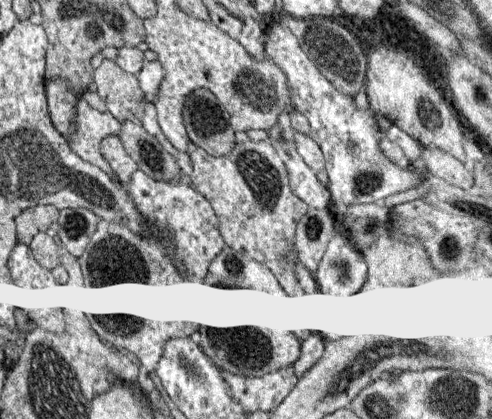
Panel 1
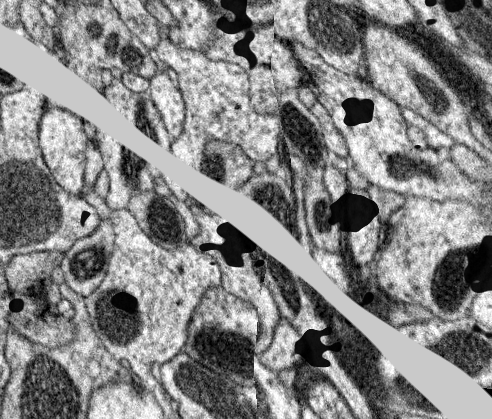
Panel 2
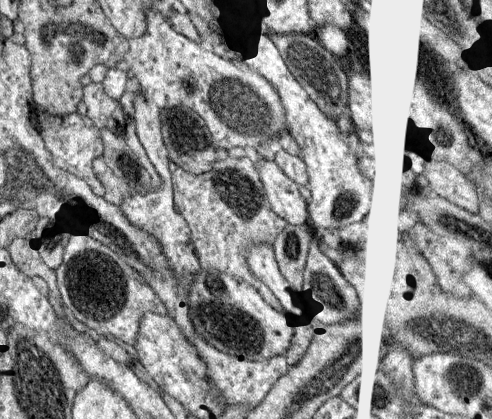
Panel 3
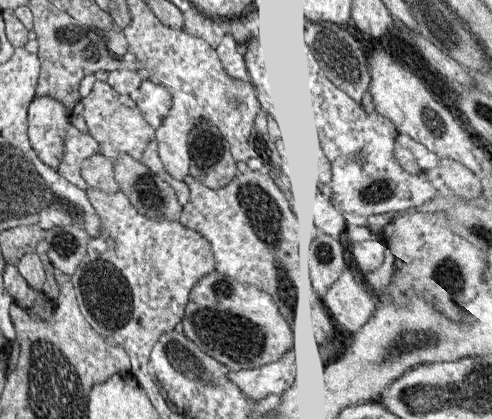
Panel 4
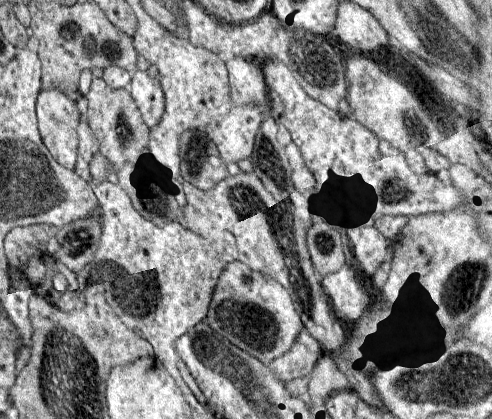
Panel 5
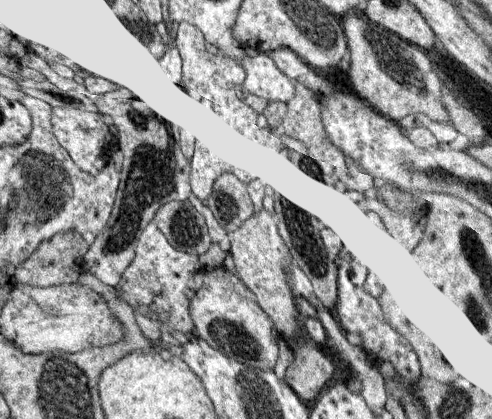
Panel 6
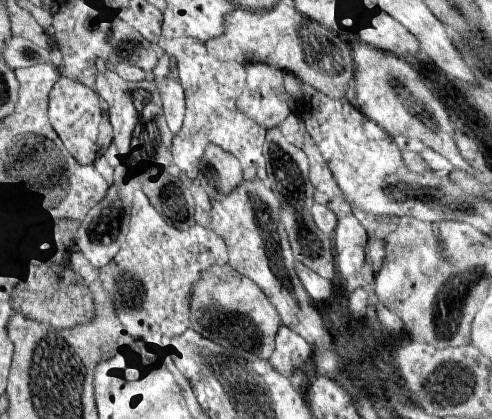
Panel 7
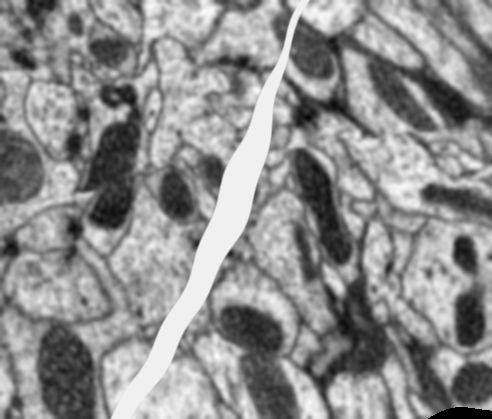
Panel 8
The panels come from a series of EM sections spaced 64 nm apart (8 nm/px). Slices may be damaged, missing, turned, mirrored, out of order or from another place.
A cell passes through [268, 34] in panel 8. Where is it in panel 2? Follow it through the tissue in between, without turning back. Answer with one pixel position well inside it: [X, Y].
[289, 15]

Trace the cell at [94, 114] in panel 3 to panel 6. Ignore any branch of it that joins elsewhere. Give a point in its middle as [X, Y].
[155, 171]

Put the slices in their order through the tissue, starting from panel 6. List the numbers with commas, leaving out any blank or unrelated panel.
6, 8, 7, 2, 5, 4, 1, 3

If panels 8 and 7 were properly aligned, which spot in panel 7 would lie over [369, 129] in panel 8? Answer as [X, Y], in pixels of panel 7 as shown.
[372, 119]

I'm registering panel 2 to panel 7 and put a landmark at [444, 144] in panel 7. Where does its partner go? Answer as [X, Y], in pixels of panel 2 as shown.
[452, 119]

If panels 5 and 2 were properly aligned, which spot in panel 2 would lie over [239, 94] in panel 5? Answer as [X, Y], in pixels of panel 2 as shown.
[260, 94]

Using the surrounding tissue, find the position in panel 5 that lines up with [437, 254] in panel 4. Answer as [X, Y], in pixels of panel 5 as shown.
[453, 256]

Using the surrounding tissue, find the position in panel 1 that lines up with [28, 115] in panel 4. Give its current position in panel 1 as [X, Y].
[47, 91]

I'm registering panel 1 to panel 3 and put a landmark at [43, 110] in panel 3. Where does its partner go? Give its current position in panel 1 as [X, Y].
[52, 94]

